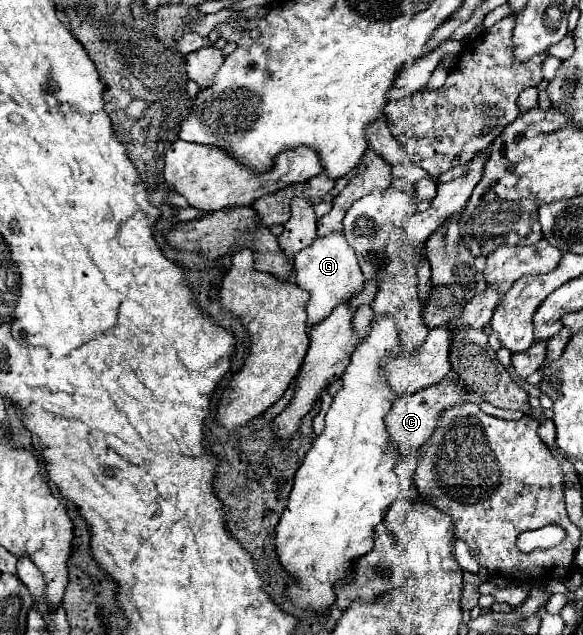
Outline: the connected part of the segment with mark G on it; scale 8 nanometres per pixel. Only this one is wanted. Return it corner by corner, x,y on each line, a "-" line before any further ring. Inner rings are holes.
343,231
317,235
307,249
297,251
295,283
301,289
311,293
311,299
307,303
309,325
319,323
319,319
325,319
333,311
333,307
337,307
345,299
349,301
349,297
353,297
357,291
363,289
363,275
361,275
361,267
357,263
357,253
353,251
353,247
349,247

